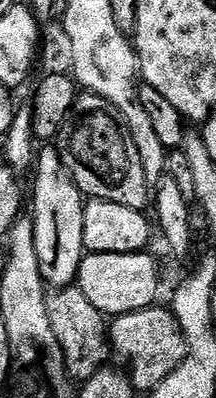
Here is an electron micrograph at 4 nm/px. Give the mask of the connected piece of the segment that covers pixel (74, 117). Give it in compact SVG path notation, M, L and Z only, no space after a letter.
M86 92L77 96L63 127L57 132L55 148L86 198L123 203L123 207L139 210L150 204L151 186L145 180L139 151L135 151L135 139L131 139L117 108L107 103L107 99Z

